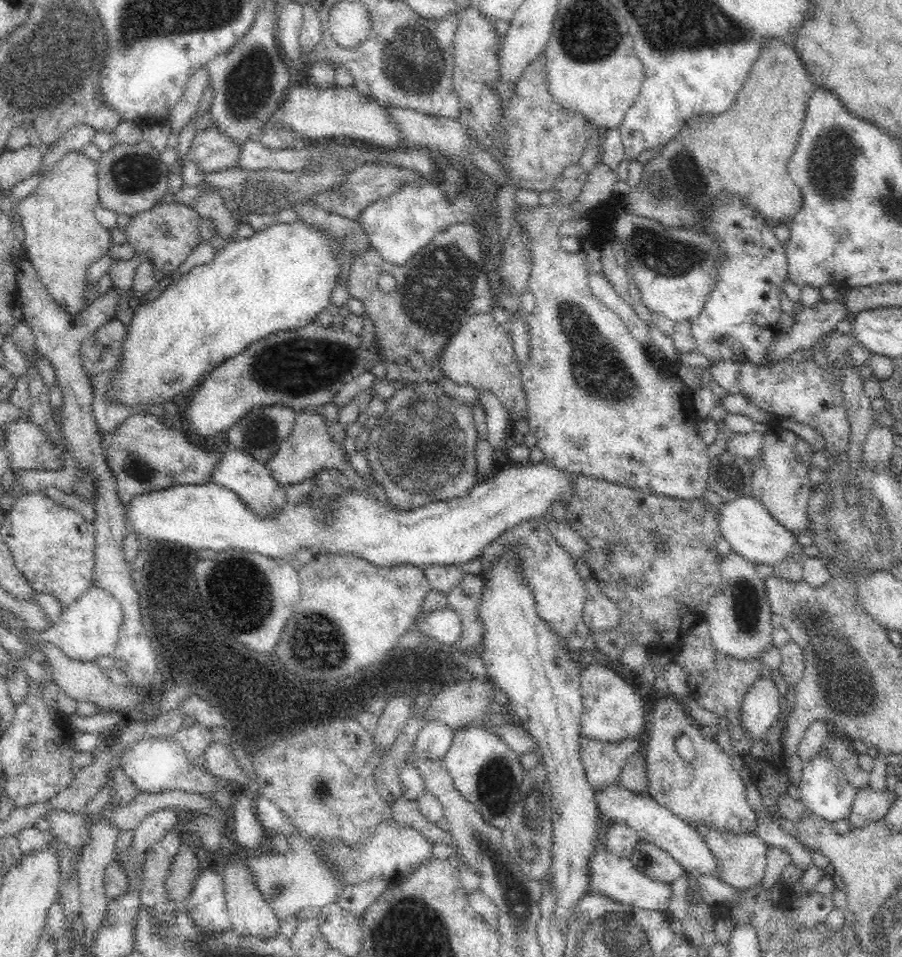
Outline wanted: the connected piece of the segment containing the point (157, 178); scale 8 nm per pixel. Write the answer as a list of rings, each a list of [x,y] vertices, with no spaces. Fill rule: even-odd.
[[[144,139],[134,144],[113,142],[97,162],[100,206],[131,217],[154,208],[166,194],[170,194],[170,169],[162,161],[161,152]]]

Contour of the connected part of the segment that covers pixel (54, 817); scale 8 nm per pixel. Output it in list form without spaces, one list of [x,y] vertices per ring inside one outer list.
[[[60,810],[46,812],[43,819],[48,821],[54,837],[62,838],[68,847],[86,846],[90,840],[85,828],[83,813],[68,813]]]

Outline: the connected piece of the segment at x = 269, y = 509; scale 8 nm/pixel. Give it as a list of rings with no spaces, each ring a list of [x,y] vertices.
[[[223,440],[221,445],[226,449],[224,459],[220,467],[215,471],[214,482],[222,488],[231,490],[240,500],[260,518],[274,518],[287,504],[285,489],[280,481],[276,480],[266,466],[254,461],[246,452],[242,452],[229,441]]]

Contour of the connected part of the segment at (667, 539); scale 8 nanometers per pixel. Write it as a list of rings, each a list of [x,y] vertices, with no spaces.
[[[566,472],[566,479],[569,491],[567,495],[561,498],[563,506],[566,509],[564,521],[568,526],[572,527],[572,530],[584,541],[586,552],[582,561],[587,565],[588,570],[590,570],[591,578],[595,579],[599,589],[610,598],[610,601],[612,601],[612,603],[618,607],[618,611],[620,611],[620,618],[615,627],[605,631],[593,631],[590,633],[596,644],[595,648],[597,652],[604,654],[606,658],[611,660],[612,664],[617,664],[620,658],[622,658],[624,650],[626,650],[628,646],[634,646],[634,644],[637,644],[640,648],[648,652],[656,652],[659,655],[666,649],[671,649],[671,651],[673,651],[678,640],[682,642],[682,640],[686,638],[687,633],[690,632],[694,626],[698,626],[698,624],[706,620],[709,605],[713,600],[712,596],[714,596],[721,587],[719,566],[722,555],[716,550],[716,540],[721,537],[720,513],[718,513],[718,509],[707,500],[678,500],[677,498],[670,498],[668,496],[658,496],[578,473]]]

